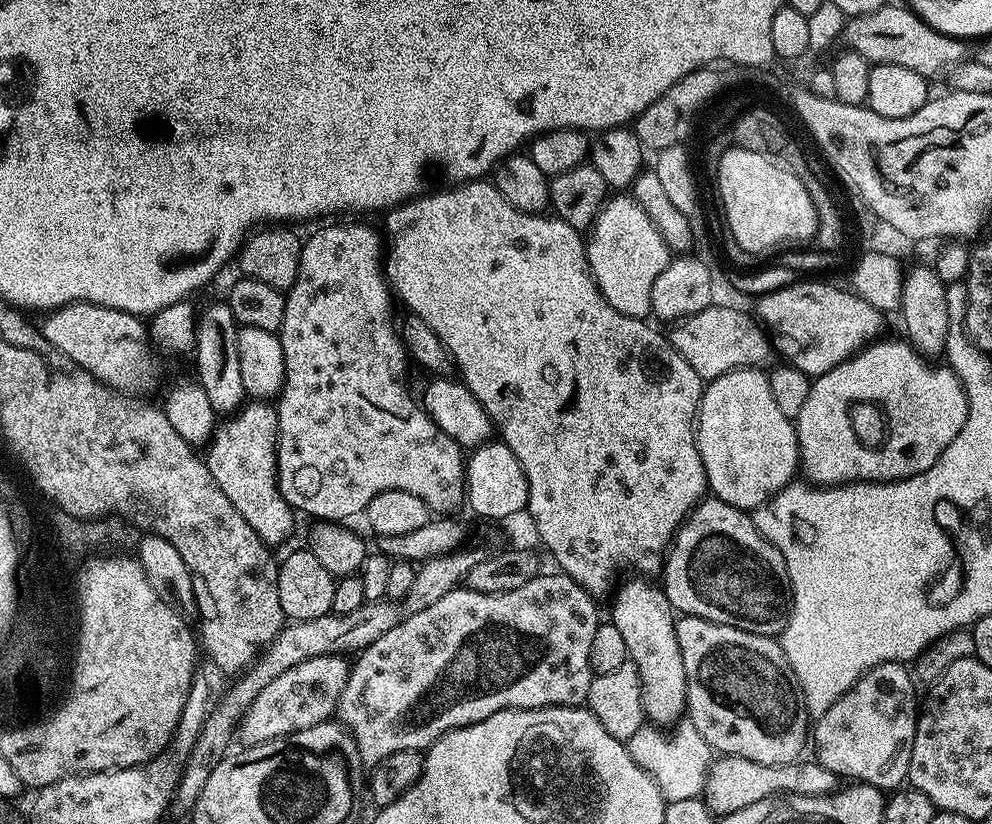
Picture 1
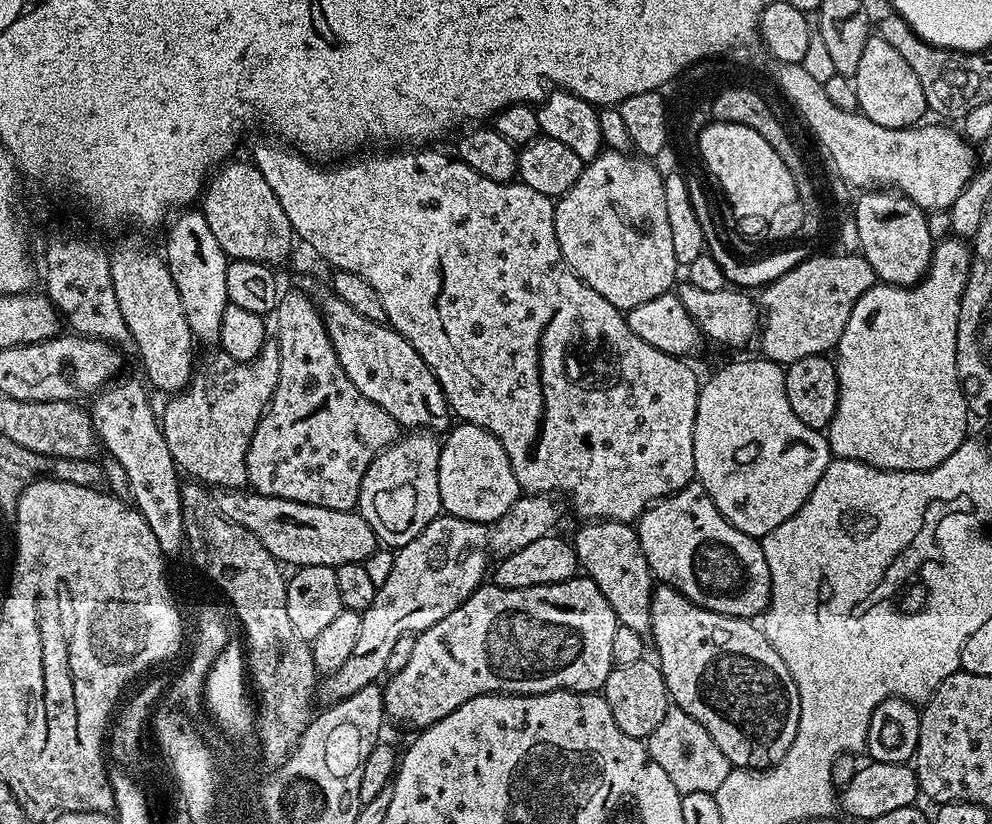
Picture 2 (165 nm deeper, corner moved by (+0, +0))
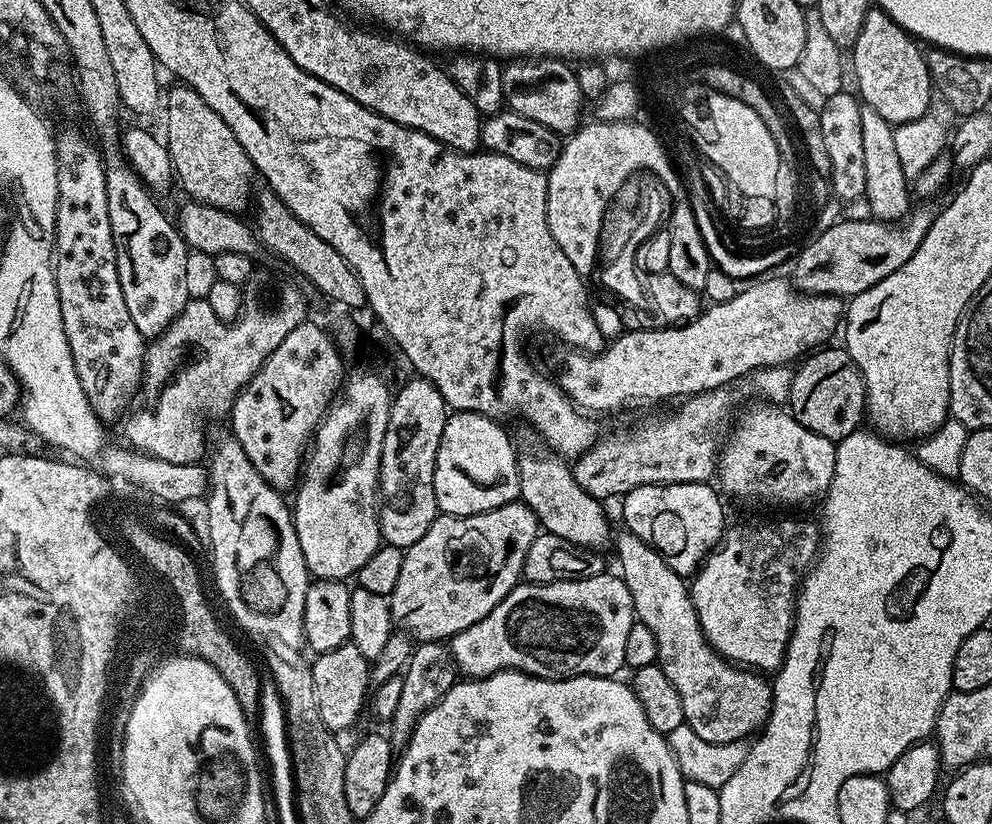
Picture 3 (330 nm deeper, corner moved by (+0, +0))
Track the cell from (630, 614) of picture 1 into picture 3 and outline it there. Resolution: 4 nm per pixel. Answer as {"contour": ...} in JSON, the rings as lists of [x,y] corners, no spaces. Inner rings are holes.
{"contour":[[[521,451],[518,456],[520,466],[520,495],[519,499],[536,515],[536,520],[540,524],[541,529],[550,534],[554,534],[558,538],[566,538],[566,542],[574,542],[583,548],[593,550],[603,549],[603,544],[613,539],[614,528],[608,525],[608,516],[604,513],[605,505],[601,501],[594,499],[590,494],[586,494],[586,490],[582,490],[582,486],[578,486],[578,482],[572,474],[569,461],[555,454],[547,454],[548,456],[539,456],[536,452]]]}

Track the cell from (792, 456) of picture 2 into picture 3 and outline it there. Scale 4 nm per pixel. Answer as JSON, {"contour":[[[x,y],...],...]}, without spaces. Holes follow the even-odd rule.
{"contour":[[[772,402],[756,403],[760,404],[754,405],[723,441],[718,457],[719,487],[740,500],[781,504],[784,508],[819,501],[834,478],[835,443],[806,430],[783,407]]]}

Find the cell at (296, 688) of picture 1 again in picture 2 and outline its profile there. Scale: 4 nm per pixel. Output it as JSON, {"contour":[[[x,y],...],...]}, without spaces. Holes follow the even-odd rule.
{"contour":[[[441,514],[430,522],[430,526],[426,526],[426,530],[422,530],[422,534],[418,534],[418,538],[414,538],[414,542],[399,548],[394,555],[394,570],[390,570],[390,578],[382,582],[374,594],[374,602],[370,602],[362,614],[362,634],[358,634],[354,654],[350,654],[338,670],[327,673],[319,681],[318,696],[324,699],[325,705],[336,704],[339,700],[350,698],[350,694],[358,694],[358,690],[377,683],[381,679],[379,676],[383,677],[388,672],[390,654],[394,654],[394,645],[402,634],[419,634],[434,626],[434,622],[442,622],[450,610],[462,606],[462,602],[466,602],[466,598],[470,598],[470,594],[485,583],[487,576],[484,575],[490,572],[488,533],[489,529],[477,520]]]}

